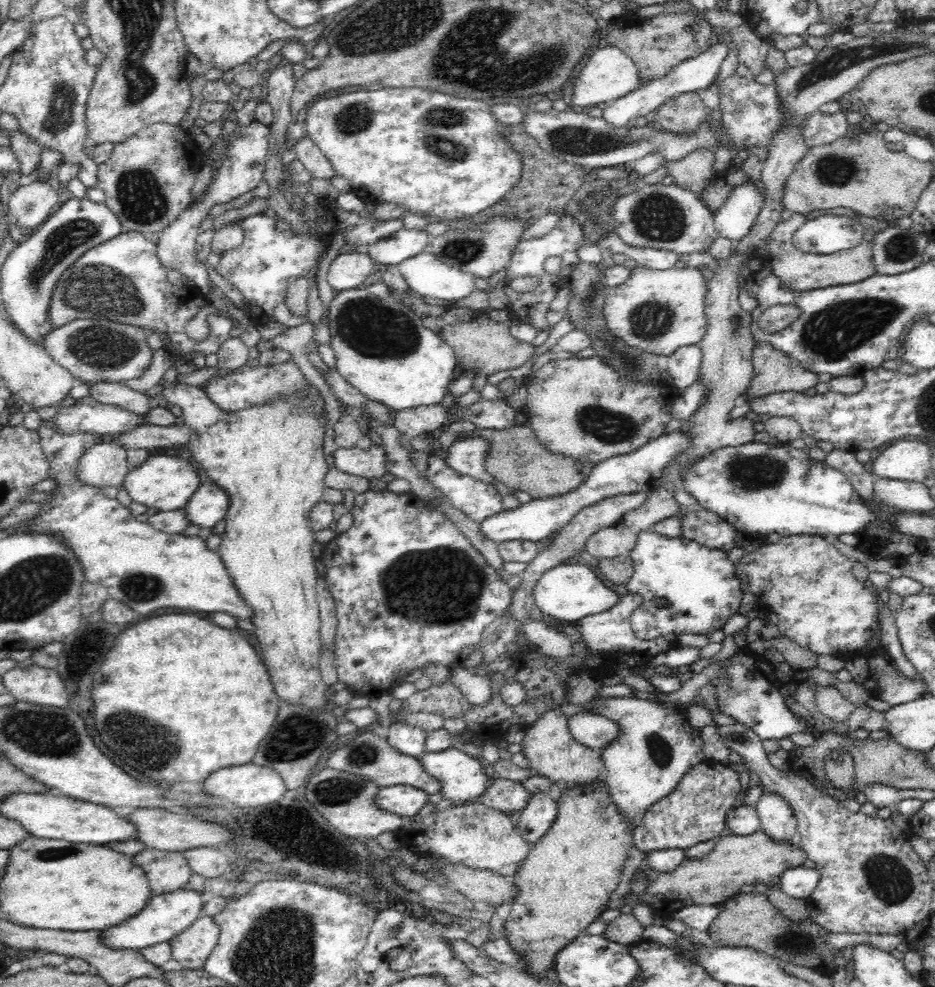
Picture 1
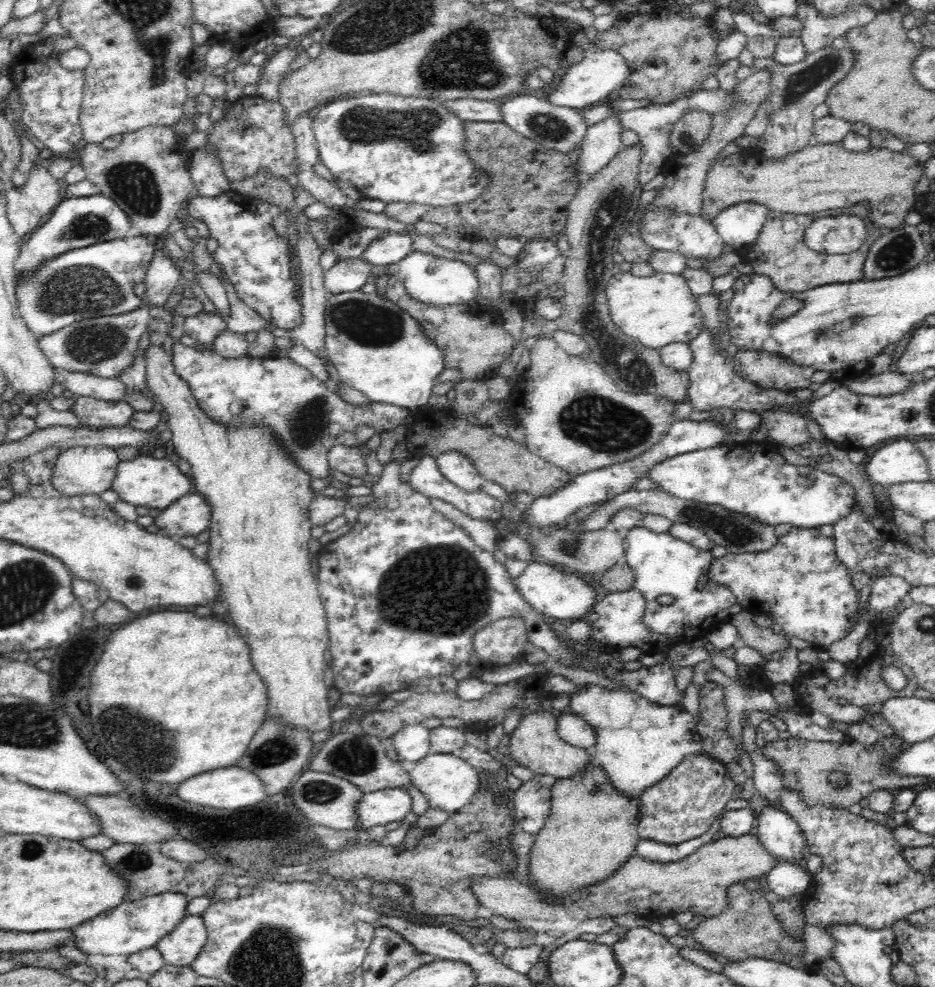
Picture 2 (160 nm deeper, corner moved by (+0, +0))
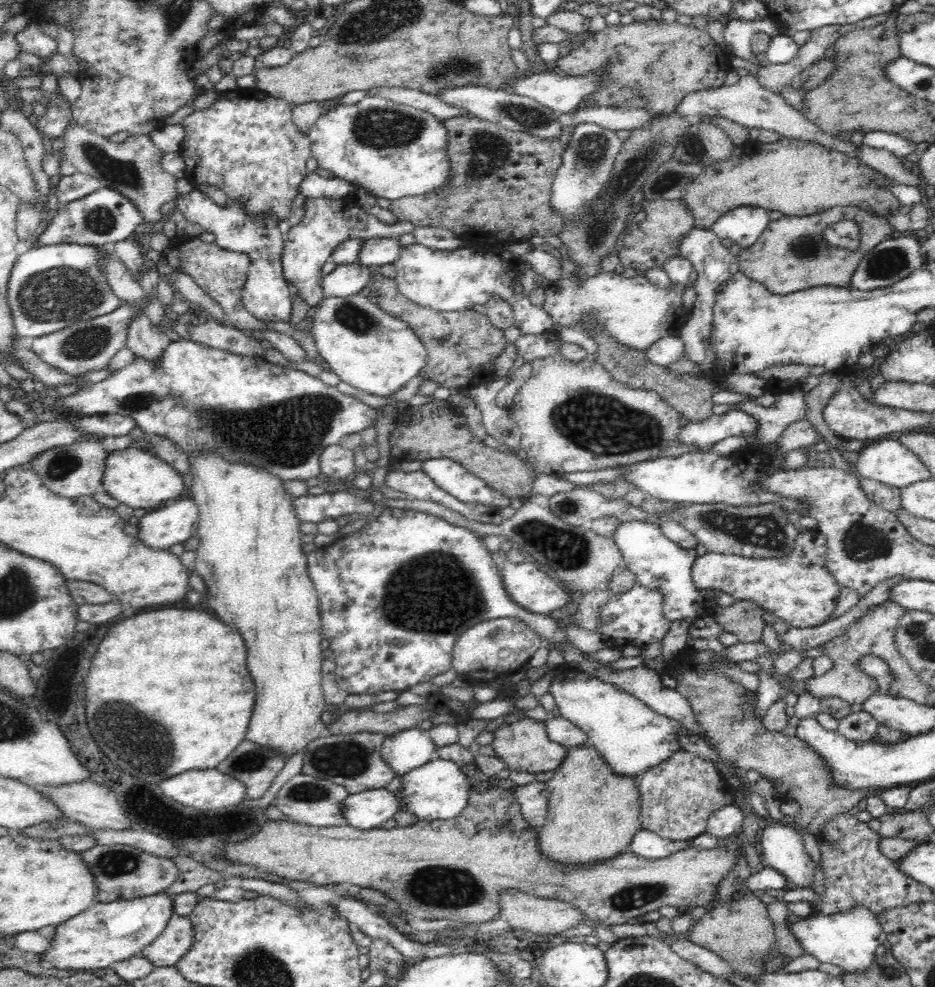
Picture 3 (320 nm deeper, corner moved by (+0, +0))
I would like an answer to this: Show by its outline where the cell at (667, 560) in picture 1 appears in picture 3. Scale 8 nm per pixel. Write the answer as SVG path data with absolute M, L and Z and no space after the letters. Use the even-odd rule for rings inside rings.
M640 520L620 523L612 537L623 554L622 565L637 577L637 583L664 595L662 611L666 618L672 622L682 620L692 624L697 618L713 616L718 606L714 590L698 589L692 581L692 563L698 556L695 548L682 549L662 534L660 526Z

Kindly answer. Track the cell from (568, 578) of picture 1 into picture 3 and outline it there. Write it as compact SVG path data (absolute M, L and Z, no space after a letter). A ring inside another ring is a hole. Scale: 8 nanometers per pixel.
M501 550L491 552L494 564L502 571L502 583L508 596L520 608L537 615L549 615L553 610L559 610L570 600L570 594L564 591L565 588L556 580L551 573L540 568L531 559L523 563L512 563L506 553Z

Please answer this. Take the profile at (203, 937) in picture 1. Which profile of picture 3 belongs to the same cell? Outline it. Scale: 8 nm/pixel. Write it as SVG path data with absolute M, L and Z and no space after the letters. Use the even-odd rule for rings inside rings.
M174 914L165 930L141 952L141 956L150 960L155 967L172 966L194 944L194 927L190 919Z

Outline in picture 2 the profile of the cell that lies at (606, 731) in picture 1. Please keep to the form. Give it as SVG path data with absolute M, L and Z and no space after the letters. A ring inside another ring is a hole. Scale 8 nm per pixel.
M558 713L558 736L568 744L589 749L596 744L596 732L584 719L573 714Z

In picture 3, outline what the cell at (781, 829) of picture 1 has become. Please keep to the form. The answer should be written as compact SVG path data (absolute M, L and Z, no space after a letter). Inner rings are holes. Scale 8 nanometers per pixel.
M773 820L767 822L763 824L759 844L766 867L781 872L796 888L812 888L818 867L795 828Z

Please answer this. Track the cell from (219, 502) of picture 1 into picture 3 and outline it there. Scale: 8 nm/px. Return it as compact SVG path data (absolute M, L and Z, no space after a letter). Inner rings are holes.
M184 495L178 498L165 507L160 508L150 514L140 517L135 520L138 526L138 533L136 538L144 543L144 546L151 548L152 550L168 549L174 544L180 544L188 540L190 536L197 532L197 526L199 521L199 509L194 500L190 500Z

